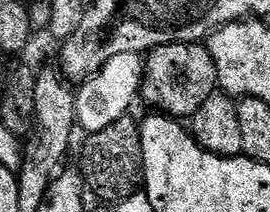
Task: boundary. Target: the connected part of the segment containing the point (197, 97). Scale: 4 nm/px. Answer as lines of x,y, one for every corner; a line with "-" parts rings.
168,43
150,50
144,61
141,100
175,119
190,119
218,89
218,72
205,44

